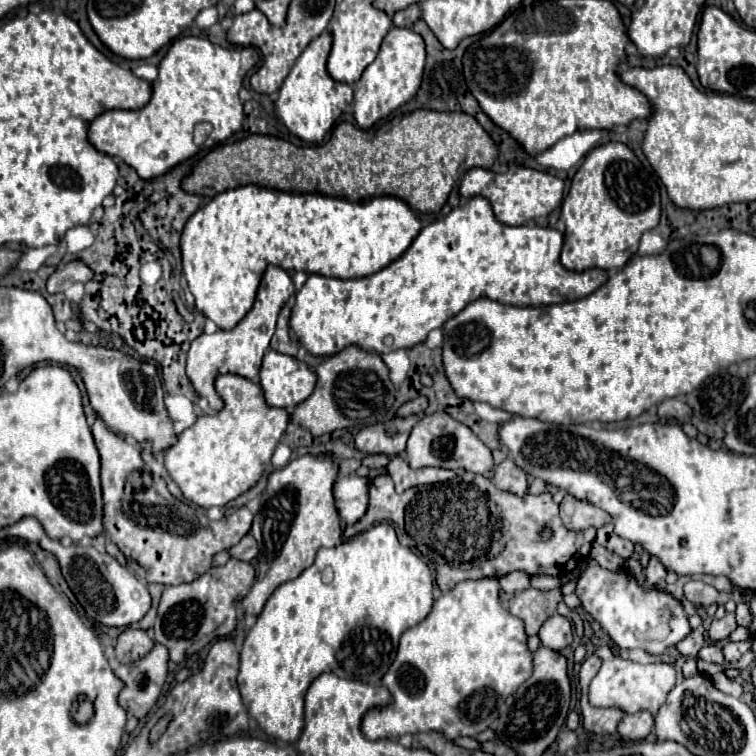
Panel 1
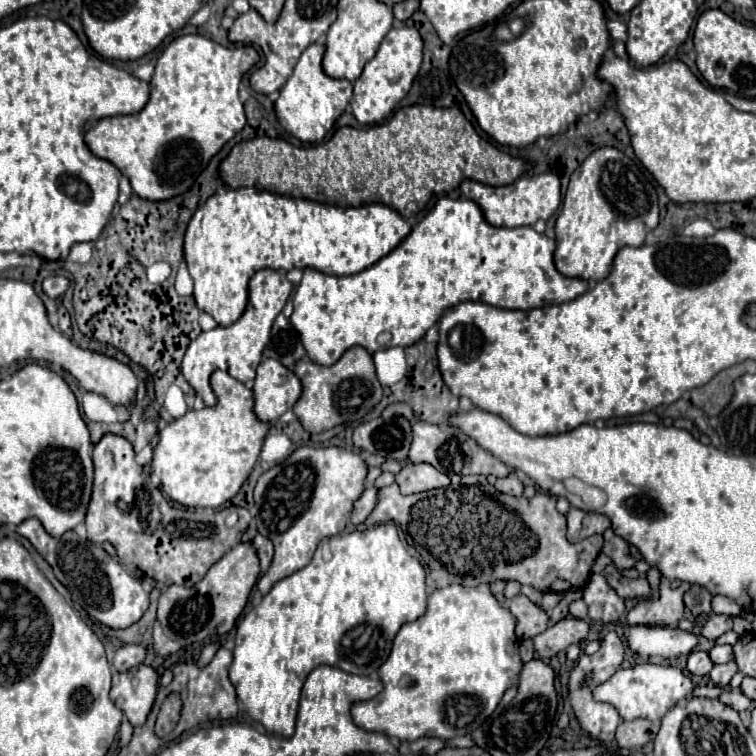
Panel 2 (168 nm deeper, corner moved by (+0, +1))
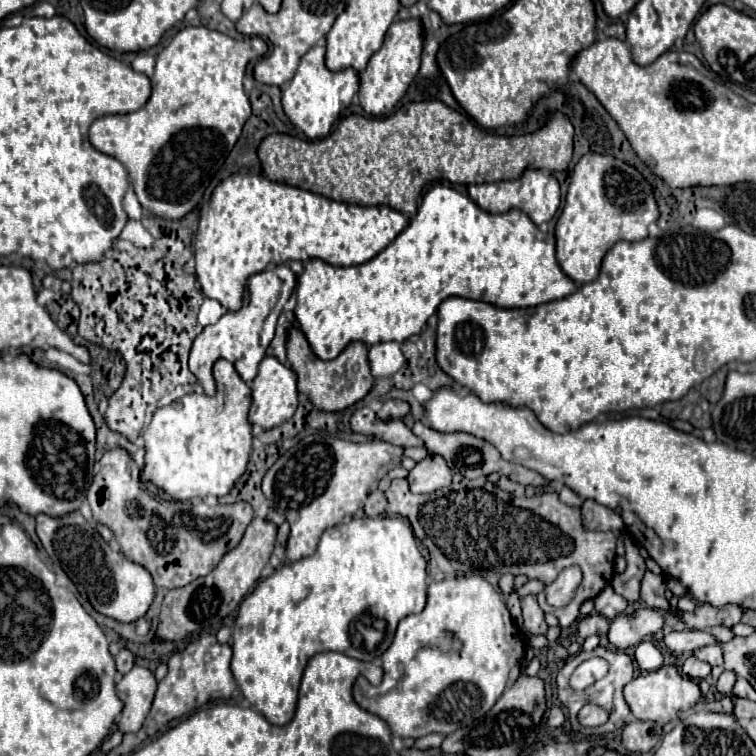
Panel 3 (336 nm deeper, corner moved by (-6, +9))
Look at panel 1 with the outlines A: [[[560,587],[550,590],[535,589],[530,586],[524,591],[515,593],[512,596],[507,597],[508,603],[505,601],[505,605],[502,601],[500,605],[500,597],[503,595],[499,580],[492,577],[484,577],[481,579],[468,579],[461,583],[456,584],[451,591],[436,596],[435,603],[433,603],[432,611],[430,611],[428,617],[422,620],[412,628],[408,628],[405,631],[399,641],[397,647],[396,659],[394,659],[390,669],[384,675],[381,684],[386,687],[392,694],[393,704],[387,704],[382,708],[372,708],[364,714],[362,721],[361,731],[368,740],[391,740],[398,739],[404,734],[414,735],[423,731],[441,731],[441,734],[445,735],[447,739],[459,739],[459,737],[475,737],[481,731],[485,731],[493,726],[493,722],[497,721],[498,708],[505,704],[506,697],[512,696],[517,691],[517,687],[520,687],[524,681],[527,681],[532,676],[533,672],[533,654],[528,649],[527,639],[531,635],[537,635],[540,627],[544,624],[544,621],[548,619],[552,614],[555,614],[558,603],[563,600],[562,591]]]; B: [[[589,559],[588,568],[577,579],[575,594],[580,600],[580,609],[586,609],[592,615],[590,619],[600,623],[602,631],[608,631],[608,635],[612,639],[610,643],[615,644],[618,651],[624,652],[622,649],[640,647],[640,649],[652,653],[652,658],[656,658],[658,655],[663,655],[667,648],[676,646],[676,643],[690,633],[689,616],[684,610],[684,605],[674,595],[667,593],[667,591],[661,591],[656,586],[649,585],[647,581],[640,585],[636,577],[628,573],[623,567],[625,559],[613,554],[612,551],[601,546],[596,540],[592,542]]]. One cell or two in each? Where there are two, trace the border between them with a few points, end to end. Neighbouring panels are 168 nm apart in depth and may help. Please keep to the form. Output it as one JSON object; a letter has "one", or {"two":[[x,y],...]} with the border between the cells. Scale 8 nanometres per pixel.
{"A":{"two":[[505,604],[523,622],[524,630],[528,636]]},"B":{"two":[[590,561],[597,561],[610,570],[618,570],[623,567]]}}

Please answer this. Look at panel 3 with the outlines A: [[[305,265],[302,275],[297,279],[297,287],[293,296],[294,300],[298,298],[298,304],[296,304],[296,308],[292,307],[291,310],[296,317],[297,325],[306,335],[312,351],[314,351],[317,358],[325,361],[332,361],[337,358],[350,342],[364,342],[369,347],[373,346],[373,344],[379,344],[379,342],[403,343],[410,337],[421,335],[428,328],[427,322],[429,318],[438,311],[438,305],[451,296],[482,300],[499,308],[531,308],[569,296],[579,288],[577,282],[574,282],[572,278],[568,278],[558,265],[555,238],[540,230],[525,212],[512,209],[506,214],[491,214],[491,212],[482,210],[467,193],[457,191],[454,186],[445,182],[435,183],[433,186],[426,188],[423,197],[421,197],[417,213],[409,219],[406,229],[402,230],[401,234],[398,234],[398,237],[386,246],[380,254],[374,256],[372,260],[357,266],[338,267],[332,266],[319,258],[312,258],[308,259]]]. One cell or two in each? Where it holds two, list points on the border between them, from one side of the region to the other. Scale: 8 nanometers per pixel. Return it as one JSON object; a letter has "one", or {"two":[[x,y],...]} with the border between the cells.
{"A":"one"}

